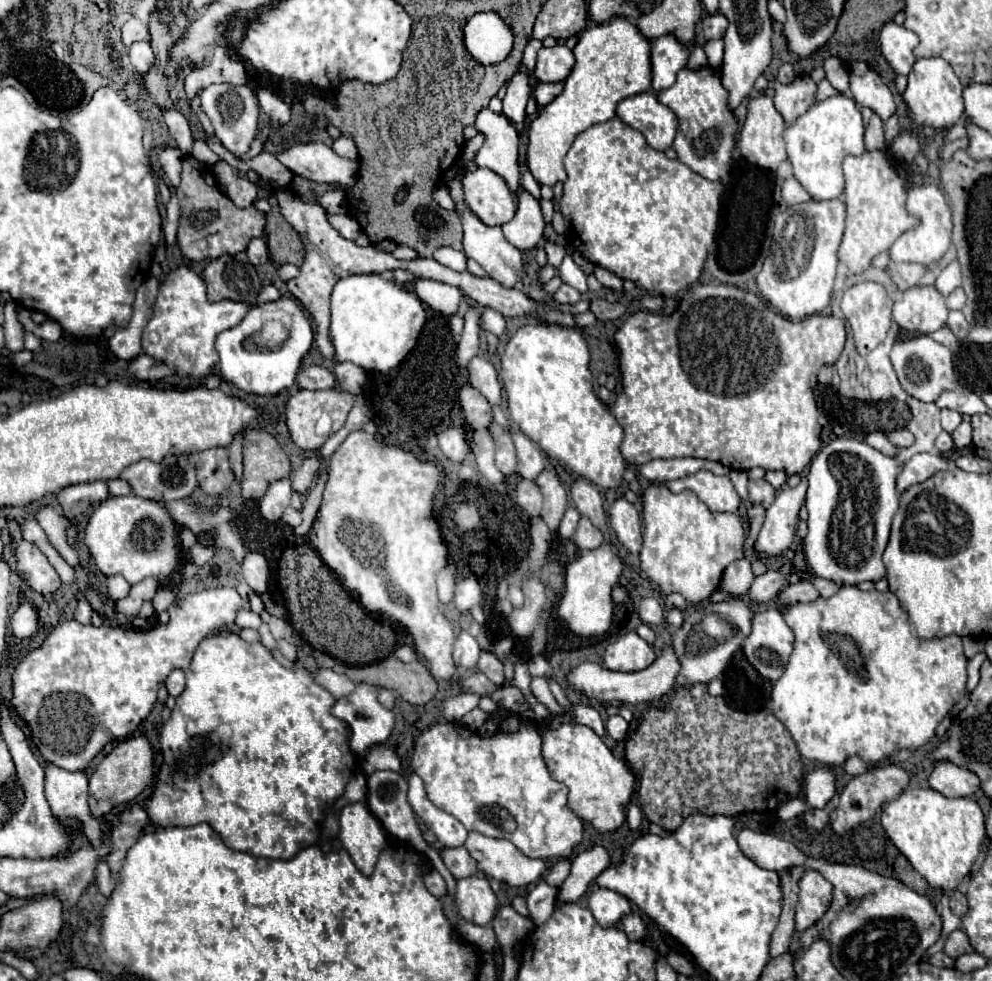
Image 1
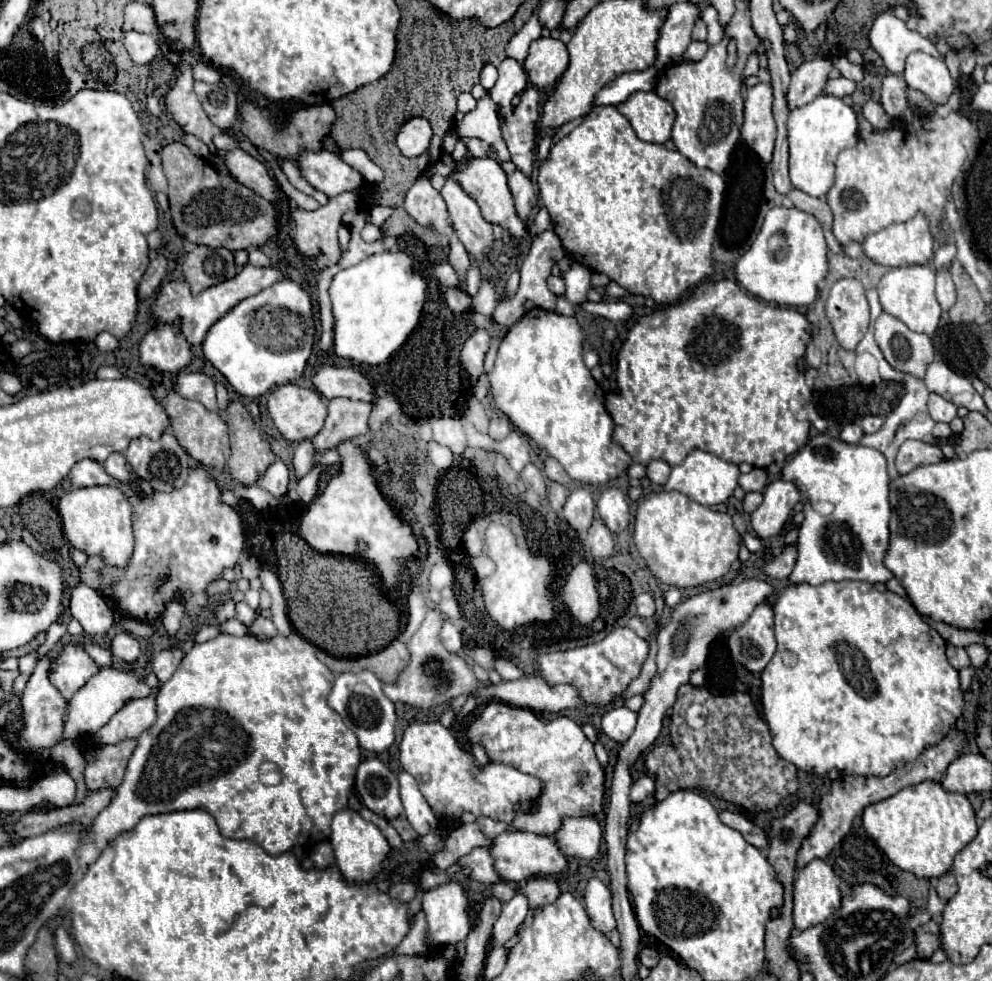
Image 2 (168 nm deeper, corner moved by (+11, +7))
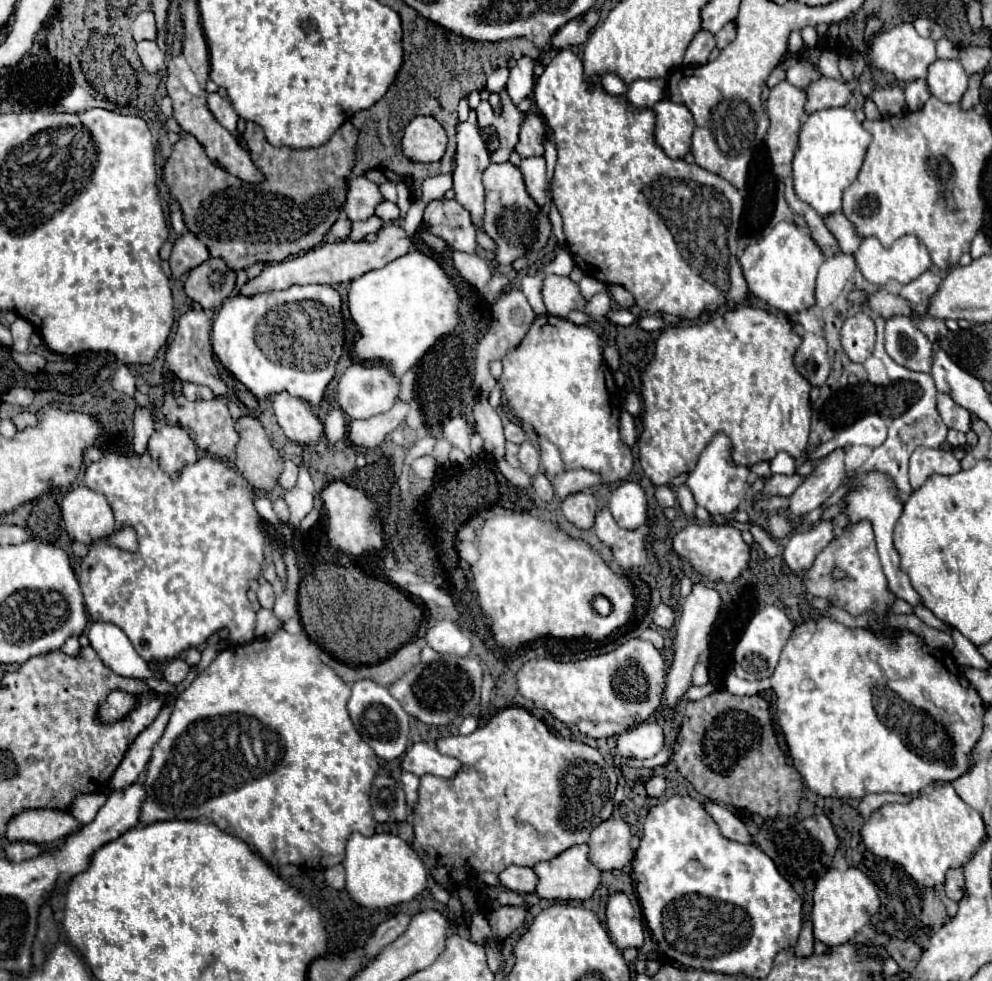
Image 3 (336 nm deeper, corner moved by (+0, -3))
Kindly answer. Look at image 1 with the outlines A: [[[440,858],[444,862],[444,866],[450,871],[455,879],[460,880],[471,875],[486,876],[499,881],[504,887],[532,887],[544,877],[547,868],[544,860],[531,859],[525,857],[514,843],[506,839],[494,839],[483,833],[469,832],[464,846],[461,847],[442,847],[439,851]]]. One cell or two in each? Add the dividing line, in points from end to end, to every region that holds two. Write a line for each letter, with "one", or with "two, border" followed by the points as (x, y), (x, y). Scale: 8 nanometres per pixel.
A: two, border (463, 846), (474, 861), (485, 875)

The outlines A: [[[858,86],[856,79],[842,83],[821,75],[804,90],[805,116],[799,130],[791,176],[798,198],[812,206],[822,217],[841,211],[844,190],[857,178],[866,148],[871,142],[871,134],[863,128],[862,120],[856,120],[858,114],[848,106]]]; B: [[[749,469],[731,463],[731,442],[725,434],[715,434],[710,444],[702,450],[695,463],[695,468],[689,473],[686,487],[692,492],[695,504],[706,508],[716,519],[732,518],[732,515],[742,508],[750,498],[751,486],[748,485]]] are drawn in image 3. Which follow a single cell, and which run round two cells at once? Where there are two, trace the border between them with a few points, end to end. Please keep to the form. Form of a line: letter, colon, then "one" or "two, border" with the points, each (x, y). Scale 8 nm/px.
A: two, border (847, 105), (827, 107), (805, 116)
B: one

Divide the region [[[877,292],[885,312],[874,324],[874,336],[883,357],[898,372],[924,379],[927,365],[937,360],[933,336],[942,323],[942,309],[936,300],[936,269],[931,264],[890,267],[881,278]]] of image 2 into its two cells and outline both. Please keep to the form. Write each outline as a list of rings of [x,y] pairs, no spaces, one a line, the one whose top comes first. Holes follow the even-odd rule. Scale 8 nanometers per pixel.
[[[931,264],[890,267],[881,278],[877,292],[882,309],[887,314],[901,320],[915,332],[935,336],[936,329],[942,323],[942,309],[936,300],[936,269]]]
[[[886,312],[874,325],[875,340],[888,365],[915,379],[924,379],[927,365],[937,360],[934,338],[911,330]]]

